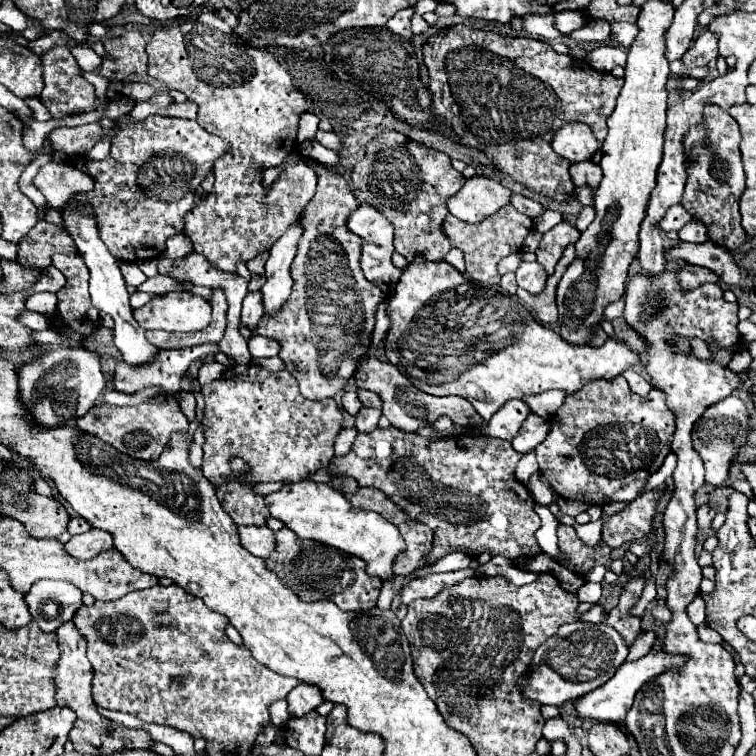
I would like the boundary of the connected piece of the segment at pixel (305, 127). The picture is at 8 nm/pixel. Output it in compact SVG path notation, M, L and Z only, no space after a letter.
M304 113L300 117L300 129L298 129L298 143L302 143L308 137L314 137L318 131L318 117L312 113Z

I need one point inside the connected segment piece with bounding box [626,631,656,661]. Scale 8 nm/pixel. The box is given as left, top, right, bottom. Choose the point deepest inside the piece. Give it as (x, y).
(644, 641)

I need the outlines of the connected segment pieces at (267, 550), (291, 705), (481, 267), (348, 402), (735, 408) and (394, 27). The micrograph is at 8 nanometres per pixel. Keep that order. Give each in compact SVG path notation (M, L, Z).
M242 525L238 527L238 537L242 541L242 547L256 557L266 559L274 551L274 531L270 531L268 527Z
M300 683L298 687L294 687L288 695L286 695L286 703L288 703L288 711L294 717L302 717L308 711L316 709L320 703L324 703L322 693L314 687L314 685L306 685Z
M506 205L506 207L498 209L494 215L486 217L486 221L480 221L474 225L464 223L448 213L448 217L442 225L442 233L446 233L452 247L458 247L464 253L466 273L470 275L470 279L474 279L480 285L498 285L498 281L500 281L500 275L496 271L498 261L524 247L524 239L530 233L532 225L534 225L534 221L530 217L518 213L512 205Z
M346 391L346 393L342 395L342 409L344 409L348 415L352 415L352 417L362 409L362 403L358 401L356 391Z
M726 397L706 409L706 413L694 423L694 449L700 453L706 469L706 483L712 487L720 487L728 479L730 469L730 441L746 441L750 433L748 427L748 415L746 415L746 403L738 397Z
M402 9L398 11L390 21L388 21L388 29L400 37L406 37L410 39L412 37L412 31L410 31L410 19L414 15L414 9Z

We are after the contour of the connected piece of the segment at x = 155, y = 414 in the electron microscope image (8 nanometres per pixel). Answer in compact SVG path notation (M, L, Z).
M160 395L162 399L148 399L136 407L114 407L106 403L98 403L86 413L86 417L78 417L76 425L80 431L94 433L102 441L116 447L120 453L126 453L136 459L154 461L166 449L170 435L176 431L188 431L190 421L180 411L180 403L176 395Z

